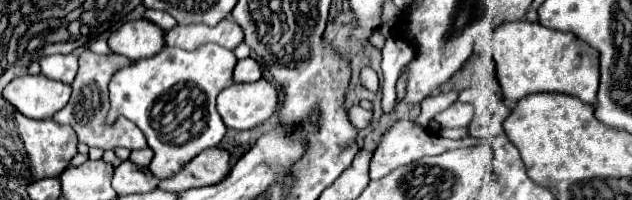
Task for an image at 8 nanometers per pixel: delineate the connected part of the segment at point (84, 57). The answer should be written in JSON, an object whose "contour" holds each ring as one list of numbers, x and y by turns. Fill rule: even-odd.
{"contour":[[84,49,78,55,78,73,74,77,72,83,72,95,70,101,64,109,60,109,52,119,56,123,66,123,70,125,78,139,82,143,86,143,88,147,102,147,102,149,114,149,114,147,126,147,126,149,144,149,146,147,146,137,144,133,126,117,118,117,118,121,112,127,104,125,104,119,110,111,110,101,108,101,108,81,112,77,112,73,120,67,120,65,128,65,130,59,120,57,116,53,112,55,96,55,90,49]]}

